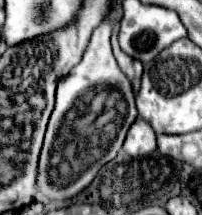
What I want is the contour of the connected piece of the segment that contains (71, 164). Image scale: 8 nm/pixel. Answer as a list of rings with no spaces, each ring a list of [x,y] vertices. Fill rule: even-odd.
[[[107,17],[93,31],[79,65],[75,65],[73,71],[57,83],[57,103],[49,119],[39,159],[37,183],[39,193],[45,195],[45,199],[71,199],[83,191],[93,181],[97,171],[117,155],[126,138],[127,129],[137,119],[133,87],[113,57],[109,37],[111,17]],[[95,97],[105,97],[103,111],[97,111],[93,121],[79,125],[79,117],[89,113],[89,105],[95,105]]]

